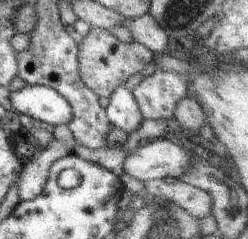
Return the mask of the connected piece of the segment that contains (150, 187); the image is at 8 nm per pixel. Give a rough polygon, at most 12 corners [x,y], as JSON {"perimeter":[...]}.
{"perimeter":[[179,180],[142,182],[196,218],[212,213],[210,193]]}

